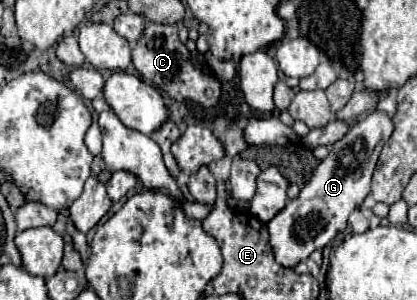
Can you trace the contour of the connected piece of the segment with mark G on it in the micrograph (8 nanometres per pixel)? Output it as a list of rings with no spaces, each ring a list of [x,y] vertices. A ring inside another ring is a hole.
[[[373,111],[361,123],[355,123],[349,133],[333,145],[335,149],[329,151],[323,163],[303,185],[299,199],[289,201],[287,207],[267,223],[269,243],[279,265],[295,269],[295,265],[305,261],[315,249],[323,249],[337,233],[345,231],[347,217],[355,207],[363,203],[369,193],[371,175],[379,159],[379,151],[391,137],[391,133],[393,119],[385,111]],[[377,143],[381,145],[377,147]]]

